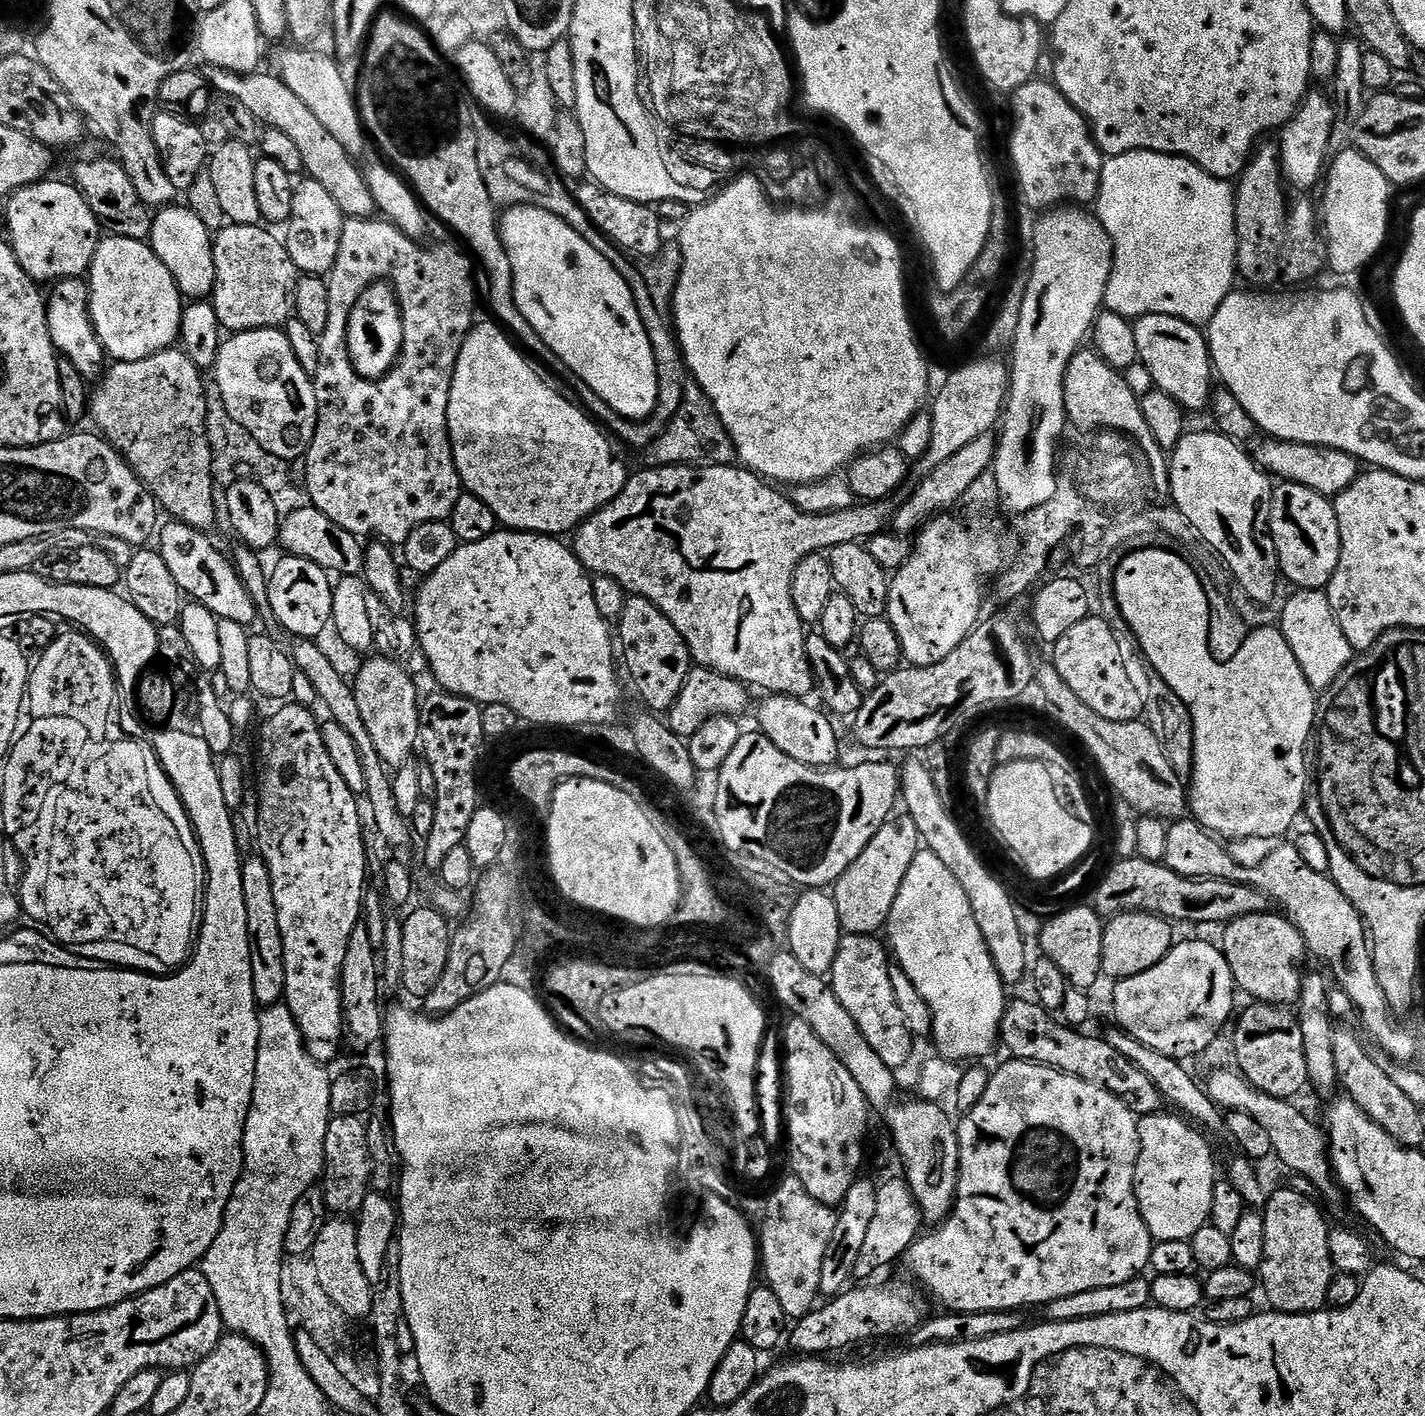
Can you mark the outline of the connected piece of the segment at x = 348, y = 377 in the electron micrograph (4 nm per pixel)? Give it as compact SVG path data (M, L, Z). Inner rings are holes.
M351 218L345 219L344 229L342 230L342 242L338 246L338 258L334 262L331 272L328 273L326 279L328 281L328 293L330 294L330 314L326 321L326 330L322 330L322 334L318 338L320 341L320 349L318 350L318 370L312 381L314 386L314 394L318 398L318 422L316 423L316 429L314 430L314 438L310 442L308 447L308 455L303 457L302 465L304 464L304 482L303 487L306 489L307 499L310 501L311 507L322 510L322 514L326 514L326 518L330 518L330 522L338 522L338 526L342 526L342 530L346 530L350 534L359 536L361 538L375 538L377 541L383 542L389 546L403 546L406 542L406 538L410 538L410 534L418 526L422 526L426 522L438 522L439 520L447 521L448 515L454 510L454 502L458 502L458 498L462 495L462 485L460 482L460 475L456 469L456 463L454 462L454 454L452 453L452 439L448 437L448 407L450 406L450 386L454 382L454 370L458 366L458 354L462 350L464 340L469 336L474 327L474 321L472 321L472 311L476 308L476 284L472 281L472 264L474 268L474 260L471 255L459 243L456 244L436 244L433 248L427 248L426 243L421 242L419 239L412 239L398 229L391 223L391 221L385 218L369 218L366 220L353 220ZM394 281L394 287L396 290L396 300L400 304L400 313L404 319L404 329L402 330L402 350L400 356L396 360L396 364L390 369L387 374L378 381L364 380L354 370L354 366L350 362L350 354L348 353L348 343L346 342L346 330L348 329L348 319L350 318L350 310L354 306L354 302L358 302L360 295L367 290L372 284L378 284L381 282Z

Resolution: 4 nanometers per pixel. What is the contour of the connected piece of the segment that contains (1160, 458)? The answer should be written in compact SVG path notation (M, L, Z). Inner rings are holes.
M1081 350L1074 354L1064 375L1064 414L1069 425L1077 424L1085 434L1095 434L1101 430L1120 432L1141 448L1147 459L1147 467L1156 464L1156 484L1164 488L1164 471L1168 469L1165 453L1154 442L1146 418L1142 418L1140 397L1126 386L1123 375L1103 360L1095 350Z

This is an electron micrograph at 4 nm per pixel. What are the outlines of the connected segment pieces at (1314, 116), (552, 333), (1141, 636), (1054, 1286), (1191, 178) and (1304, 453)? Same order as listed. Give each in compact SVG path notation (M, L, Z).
M1309 91L1299 110L1278 132L1281 173L1285 181L1291 187L1293 184L1300 194L1316 188L1321 183L1326 172L1326 165L1330 160L1327 147L1330 141L1331 126L1336 119L1336 105L1333 97L1327 91L1324 92Z
M513 204L505 212L508 213L505 216L503 213L499 217L500 237L504 243L504 248L510 254L510 266L512 267L512 301L514 301L516 308L522 314L522 318L526 318L526 322L530 322L534 334L538 334L538 338L542 338L544 345L559 360L566 362L566 366L570 366L573 377L582 382L586 382L586 386L590 386L590 390L594 390L597 401L603 407L605 404L610 411L617 412L616 416L621 420L631 420L633 422L647 420L655 410L656 403L658 402L658 398L652 398L652 386L648 384L648 382L652 382L652 378L648 380L646 374L642 374L642 368L630 368L628 366L628 364L632 364L632 356L628 356L628 346L614 346L614 340L624 340L624 316L638 314L638 306L634 302L634 294L630 290L626 278L622 278L622 274L618 274L618 270L614 270L612 261L606 259L602 254L598 254L598 250L594 250L594 246L590 246L590 242L586 242L586 238L582 238L582 234L578 234L578 230L571 228L562 218L550 214L550 210L542 210L533 204Z
M1140 546L1135 551L1115 565L1116 581L1111 581L1111 591L1115 593L1118 608L1122 617L1139 644L1139 650L1149 660L1154 670L1165 679L1167 686L1173 690L1185 704L1192 715L1193 722L1193 774L1190 783L1190 812L1201 826L1213 834L1236 836L1241 832L1244 836L1280 836L1296 820L1296 815L1303 813L1306 808L1306 797L1310 792L1310 768L1304 761L1304 747L1308 744L1308 735L1313 735L1317 727L1316 713L1318 711L1318 693L1306 682L1306 674L1302 674L1302 666L1298 666L1298 658L1294 658L1294 650L1290 650L1290 642L1280 633L1279 627L1254 628L1249 631L1246 642L1238 654L1230 662L1218 662L1214 655L1213 645L1208 639L1208 631L1212 625L1212 605L1208 603L1208 588L1202 576L1189 564L1179 551L1168 552L1167 547Z
M1015 1058L1007 1061L1009 1064L1001 1066L997 1072L993 1071L988 1078L986 1086L986 1094L982 1094L982 1098L978 1101L978 1106L974 1106L970 1111L963 1113L962 1119L959 1121L956 1133L958 1134L958 1142L960 1143L960 1173L958 1174L958 1190L956 1191L956 1204L952 1207L952 1213L944 1219L943 1224L933 1227L932 1232L921 1235L908 1248L906 1253L906 1261L908 1260L908 1268L912 1271L911 1279L915 1281L921 1289L926 1290L927 1295L933 1301L936 1300L941 1304L941 1309L949 1312L1015 1312L1017 1310L1028 1310L1031 1304L1040 1304L1047 1306L1050 1302L1054 1302L1054 1298L1067 1298L1069 1294L1082 1294L1082 1290L1098 1290L1102 1286L1122 1286L1122 1282L1130 1282L1130 1278L1141 1275L1149 1267L1148 1259L1152 1253L1152 1245L1154 1243L1152 1235L1148 1233L1146 1222L1140 1213L1138 1206L1138 1198L1136 1197L1136 1167L1138 1166L1138 1154L1140 1153L1140 1135L1138 1134L1138 1126L1140 1125L1136 1113L1128 1109L1128 1104L1122 1102L1114 1094L1110 1094L1110 1090L1102 1090L1102 1086L1094 1086L1094 1082L1082 1082L1082 1078L1074 1078L1065 1072L1059 1072L1053 1068L1047 1068L1041 1064L1031 1064L1025 1060Z
M1127 152L1121 156L1105 159L1100 193L1094 201L1094 212L1099 217L1102 226L1108 231L1113 242L1113 262L1110 282L1106 286L1104 308L1109 312L1117 312L1120 316L1135 318L1146 314L1166 314L1174 318L1182 318L1197 326L1207 326L1214 318L1218 306L1232 291L1237 283L1236 255L1238 254L1238 234L1236 233L1236 193L1233 185L1227 180L1219 180L1202 170L1192 160L1184 156L1168 156L1165 152Z
M1265 439L1265 444L1257 452L1254 459L1265 472L1277 481L1306 486L1318 494L1335 498L1342 490L1346 490L1362 471L1361 461L1337 448L1320 448L1316 444L1299 444L1293 440Z

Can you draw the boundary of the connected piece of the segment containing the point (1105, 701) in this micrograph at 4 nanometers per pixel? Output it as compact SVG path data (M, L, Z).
M1089 615L1078 622L1078 626L1066 630L1051 652L1051 663L1055 664L1062 682L1066 682L1066 686L1070 686L1094 714L1102 714L1102 718L1110 718L1110 722L1141 719L1142 698L1129 681L1113 631L1104 620Z

